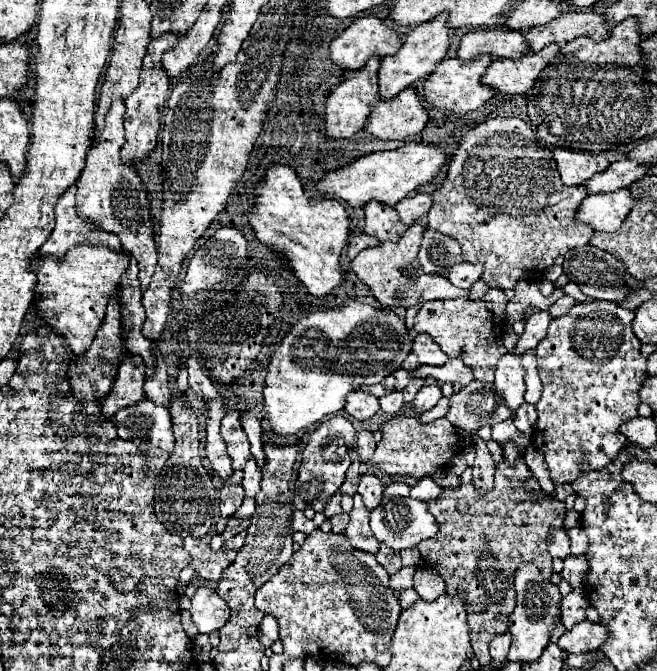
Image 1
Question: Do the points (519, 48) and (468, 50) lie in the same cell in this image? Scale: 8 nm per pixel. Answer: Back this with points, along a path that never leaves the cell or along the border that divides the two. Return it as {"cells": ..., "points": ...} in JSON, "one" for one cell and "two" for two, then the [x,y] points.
{"cells":"one","points":[[494,46]]}

